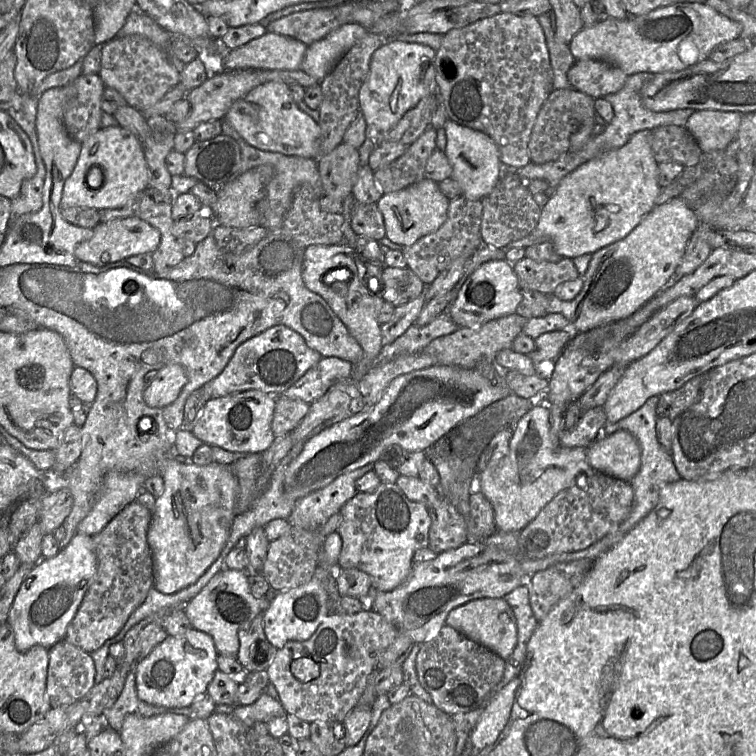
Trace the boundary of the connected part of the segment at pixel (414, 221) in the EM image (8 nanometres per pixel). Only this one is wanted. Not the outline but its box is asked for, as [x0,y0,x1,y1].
[377,177,450,246]

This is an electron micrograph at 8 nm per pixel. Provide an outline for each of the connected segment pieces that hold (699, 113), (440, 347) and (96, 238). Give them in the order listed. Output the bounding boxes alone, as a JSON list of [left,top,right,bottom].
[[686,110,743,152],[421,313,527,368],[74,218,160,265]]

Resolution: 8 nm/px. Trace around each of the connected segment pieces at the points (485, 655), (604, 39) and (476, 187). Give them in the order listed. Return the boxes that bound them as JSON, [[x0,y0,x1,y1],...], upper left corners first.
[[415,625,506,715],[570,2,742,76],[444,118,502,200]]

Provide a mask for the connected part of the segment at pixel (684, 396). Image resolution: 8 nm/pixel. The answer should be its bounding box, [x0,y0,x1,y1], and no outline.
[657,375,704,420]

